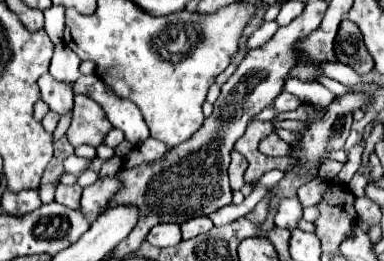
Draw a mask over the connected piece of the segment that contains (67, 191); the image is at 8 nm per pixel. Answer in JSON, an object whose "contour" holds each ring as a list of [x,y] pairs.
{"contour":[[[57,185],[57,193],[55,193],[55,201],[69,207],[69,209],[79,209],[79,199],[81,199],[81,185]]]}

